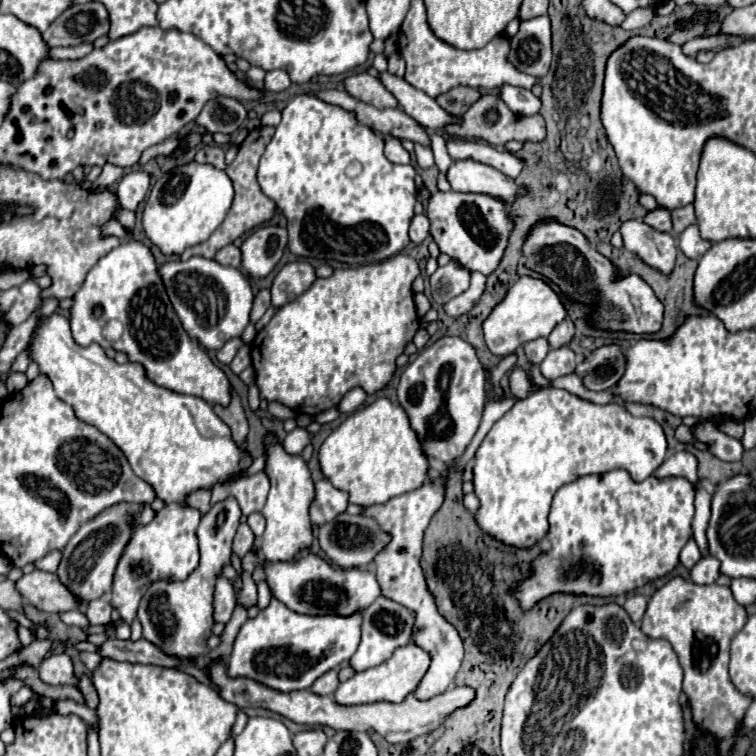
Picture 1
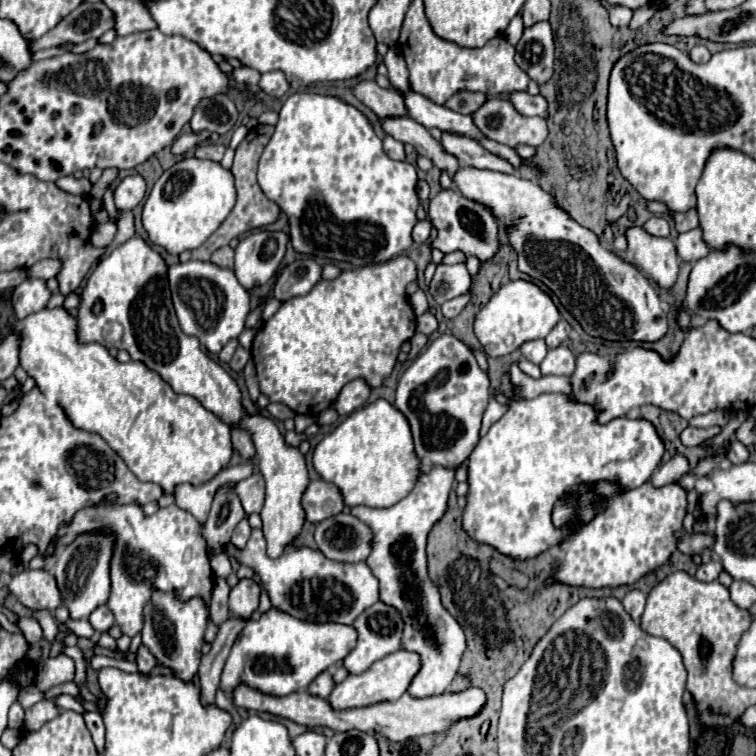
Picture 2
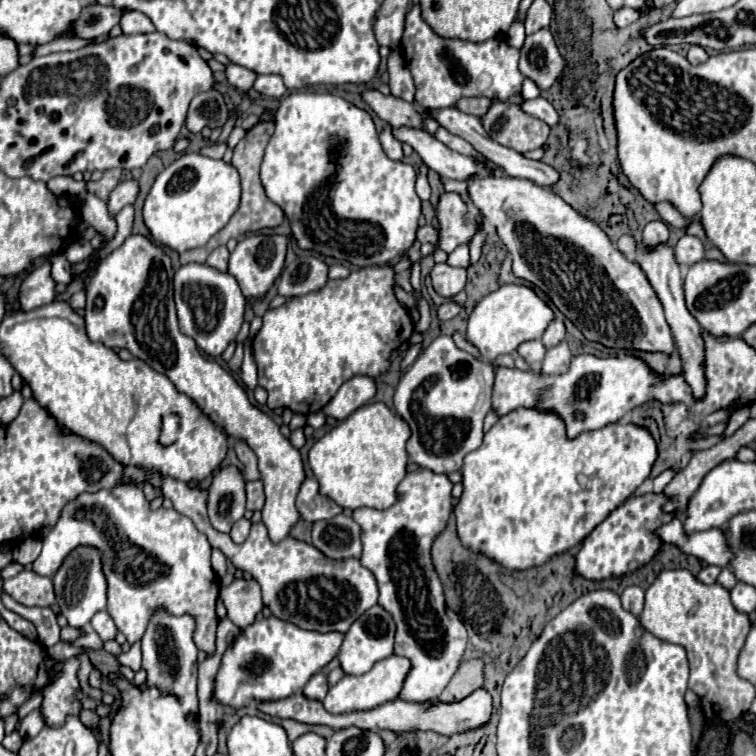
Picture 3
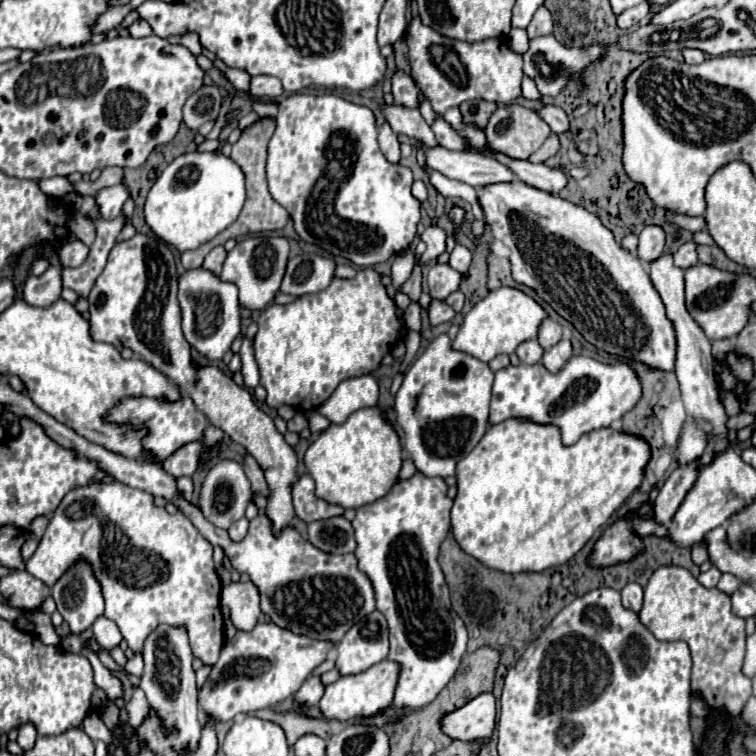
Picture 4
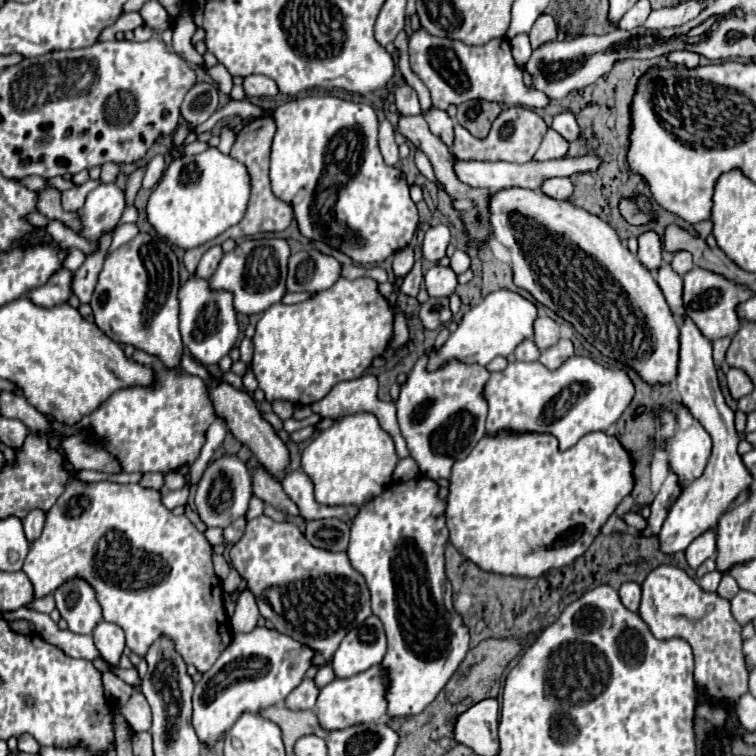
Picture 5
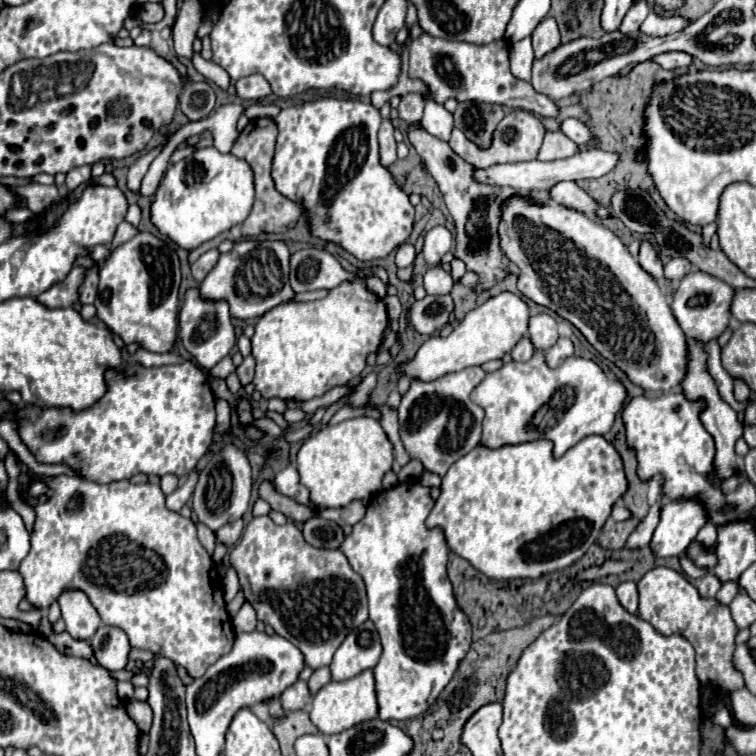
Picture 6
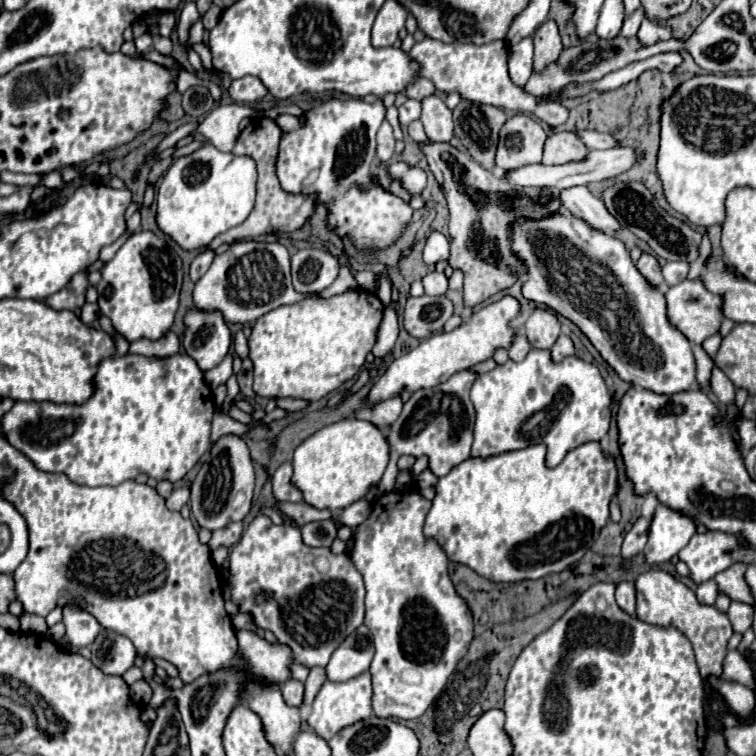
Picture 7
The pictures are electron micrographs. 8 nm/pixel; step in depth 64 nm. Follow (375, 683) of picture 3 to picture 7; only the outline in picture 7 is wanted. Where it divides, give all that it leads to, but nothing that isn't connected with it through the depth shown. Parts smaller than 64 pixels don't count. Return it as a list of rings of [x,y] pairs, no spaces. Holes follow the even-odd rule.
[[[362,672],[360,676],[350,678],[346,682],[330,682],[330,680],[324,682],[324,686],[314,698],[308,724],[318,736],[322,736],[324,740],[330,740],[342,728],[356,724],[360,720],[366,720],[370,716],[372,716],[372,676],[370,672]]]

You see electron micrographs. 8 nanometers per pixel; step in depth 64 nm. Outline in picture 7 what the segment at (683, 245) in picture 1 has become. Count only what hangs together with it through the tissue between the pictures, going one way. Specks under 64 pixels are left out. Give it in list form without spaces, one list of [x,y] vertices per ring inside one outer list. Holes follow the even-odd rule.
[[[666,262],[662,266],[662,274],[664,274],[664,280],[668,286],[674,286],[678,284],[680,280],[684,280],[688,276],[688,262]]]

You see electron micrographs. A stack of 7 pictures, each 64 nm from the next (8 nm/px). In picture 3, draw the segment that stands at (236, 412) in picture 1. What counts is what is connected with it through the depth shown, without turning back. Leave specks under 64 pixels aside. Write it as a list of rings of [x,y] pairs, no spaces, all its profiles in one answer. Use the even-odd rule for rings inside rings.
[[[234,440],[234,450],[238,460],[244,464],[244,472],[246,472],[246,480],[256,480],[260,478],[258,466],[256,466],[256,454],[252,452],[252,448],[246,444],[246,440]]]

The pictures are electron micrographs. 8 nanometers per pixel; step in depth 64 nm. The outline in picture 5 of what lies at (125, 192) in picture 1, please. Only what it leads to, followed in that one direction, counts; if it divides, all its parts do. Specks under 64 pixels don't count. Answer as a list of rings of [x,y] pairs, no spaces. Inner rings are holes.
[[[100,184],[88,194],[86,204],[82,208],[82,236],[90,242],[96,242],[102,232],[112,230],[118,224],[124,208],[124,190],[116,184]]]

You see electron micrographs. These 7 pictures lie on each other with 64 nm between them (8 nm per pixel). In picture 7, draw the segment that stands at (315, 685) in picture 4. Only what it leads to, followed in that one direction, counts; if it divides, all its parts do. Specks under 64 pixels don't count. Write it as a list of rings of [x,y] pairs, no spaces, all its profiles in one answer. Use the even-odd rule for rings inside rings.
[[[288,680],[288,684],[282,684],[282,696],[288,706],[302,706],[304,702],[304,684],[298,680]]]

